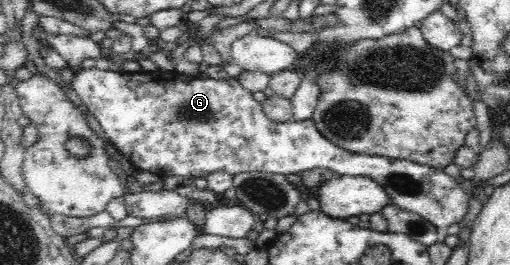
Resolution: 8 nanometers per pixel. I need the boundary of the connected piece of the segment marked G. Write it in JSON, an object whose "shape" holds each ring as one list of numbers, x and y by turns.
{"shape":[[82,68,78,73,74,75,74,78,70,82,71,88,79,95,80,100,87,109,92,112,92,115,99,121,102,129,104,129,104,137,108,139,108,142,112,143,116,150,123,155,137,170,149,171,158,177,162,176,174,176,174,177,186,177,186,178,208,178,212,173,224,172,234,177,240,173,246,171,260,171,262,173,278,173,282,175,300,174,304,171,312,169,330,169,335,175,350,175,352,177,370,177,373,181,376,181,379,185,384,187,386,194,390,196,392,204,404,209,408,212,416,213,422,216,430,224,437,227,438,230,444,232,446,228,460,224,465,215,468,212,468,206,470,196,464,192,464,189,452,178,450,175,446,175,443,170,430,167,430,165,420,165,412,161,396,160,386,157,370,156,368,154,356,154,350,153,346,149,341,149,340,146,336,146,332,141,329,141,327,137,324,137,318,128,314,125,312,119,293,122,277,122,271,120,265,113,260,104,252,96,252,92,244,89,244,86,236,78,227,79,213,79,213,78,201,78,184,76,171,73,169,71,163,71,158,69,156,71,140,71,135,73,130,72,114,72,111,70,100,70,98,68]]}

